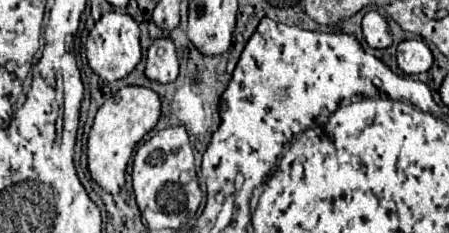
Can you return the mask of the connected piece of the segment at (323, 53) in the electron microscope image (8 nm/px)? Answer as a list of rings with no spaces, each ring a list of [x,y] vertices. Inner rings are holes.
[[[264,17],[246,43],[234,69],[234,77],[230,79],[222,95],[220,117],[226,123],[226,133],[230,133],[232,139],[244,137],[244,143],[248,145],[252,133],[292,133],[294,137],[296,133],[310,129],[320,115],[332,115],[332,111],[336,111],[340,103],[352,103],[354,99],[376,99],[376,95],[388,95],[388,99],[404,99],[404,103],[412,103],[412,107],[420,107],[420,111],[428,111],[428,115],[432,115],[432,109],[422,109],[420,105],[420,89],[428,91],[422,81],[404,79],[380,59],[368,55],[354,35],[306,31],[296,25],[284,25]],[[242,127],[244,135],[238,133],[238,129]]]

